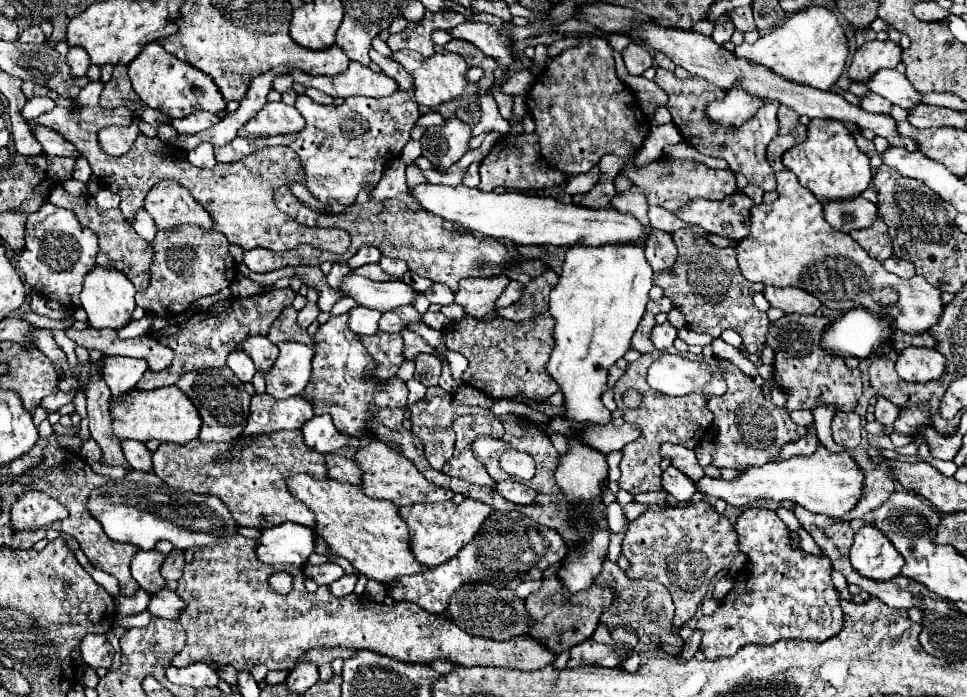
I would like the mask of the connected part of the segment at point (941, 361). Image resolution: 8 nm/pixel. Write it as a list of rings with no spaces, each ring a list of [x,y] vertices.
[[[908,347],[896,359],[896,373],[910,383],[928,383],[946,369],[946,359],[936,349]]]

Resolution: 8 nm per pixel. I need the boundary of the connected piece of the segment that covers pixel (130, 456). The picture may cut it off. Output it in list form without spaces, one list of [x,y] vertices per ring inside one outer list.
[[[126,439],[122,443],[122,449],[124,449],[124,457],[132,465],[132,469],[136,469],[136,471],[152,471],[154,469],[152,467],[152,451],[142,441]]]

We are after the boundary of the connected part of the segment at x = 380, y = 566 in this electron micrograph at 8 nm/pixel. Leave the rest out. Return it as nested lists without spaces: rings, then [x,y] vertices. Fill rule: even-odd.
[[[304,473],[288,477],[286,487],[316,515],[314,529],[322,535],[332,553],[348,559],[358,573],[388,585],[396,577],[426,571],[426,567],[414,561],[408,541],[408,527],[398,515],[398,507],[394,503],[366,497],[360,487],[352,487],[348,483],[342,485],[334,479],[318,481]]]

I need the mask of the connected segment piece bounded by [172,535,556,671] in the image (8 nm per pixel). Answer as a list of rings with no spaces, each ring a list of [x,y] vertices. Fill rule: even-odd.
[[[242,535],[214,547],[186,549],[184,559],[186,563],[176,591],[192,593],[192,599],[186,599],[186,609],[180,613],[180,623],[188,639],[184,651],[174,655],[174,667],[204,661],[216,667],[216,671],[224,665],[232,665],[236,671],[250,671],[254,665],[290,671],[298,659],[314,647],[370,649],[406,663],[446,659],[468,667],[492,665],[522,671],[542,669],[556,659],[554,653],[534,639],[516,637],[494,641],[474,637],[458,629],[450,619],[428,613],[410,601],[388,607],[354,593],[336,599],[328,587],[318,587],[316,593],[310,593],[304,587],[300,567],[272,567],[260,563],[260,559],[256,559],[256,539]],[[274,571],[288,571],[294,577],[294,589],[284,597],[268,587],[268,577]]]

